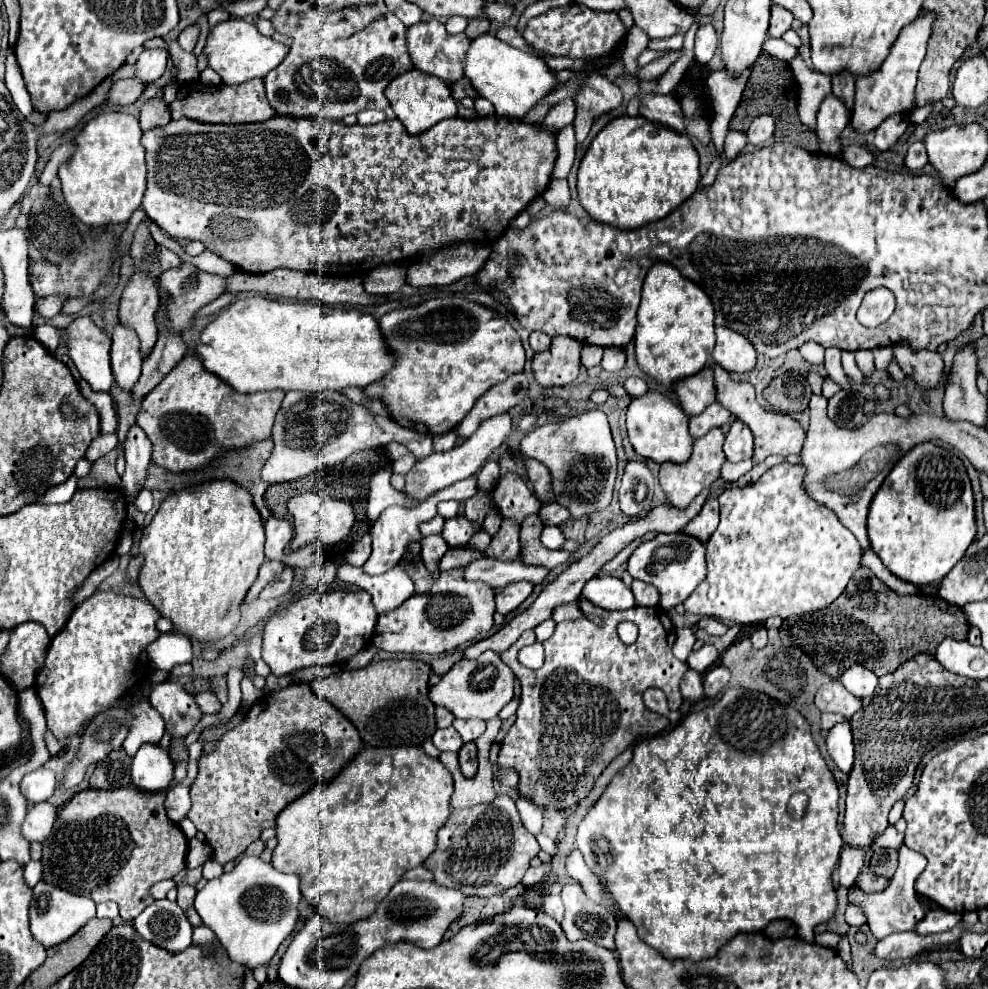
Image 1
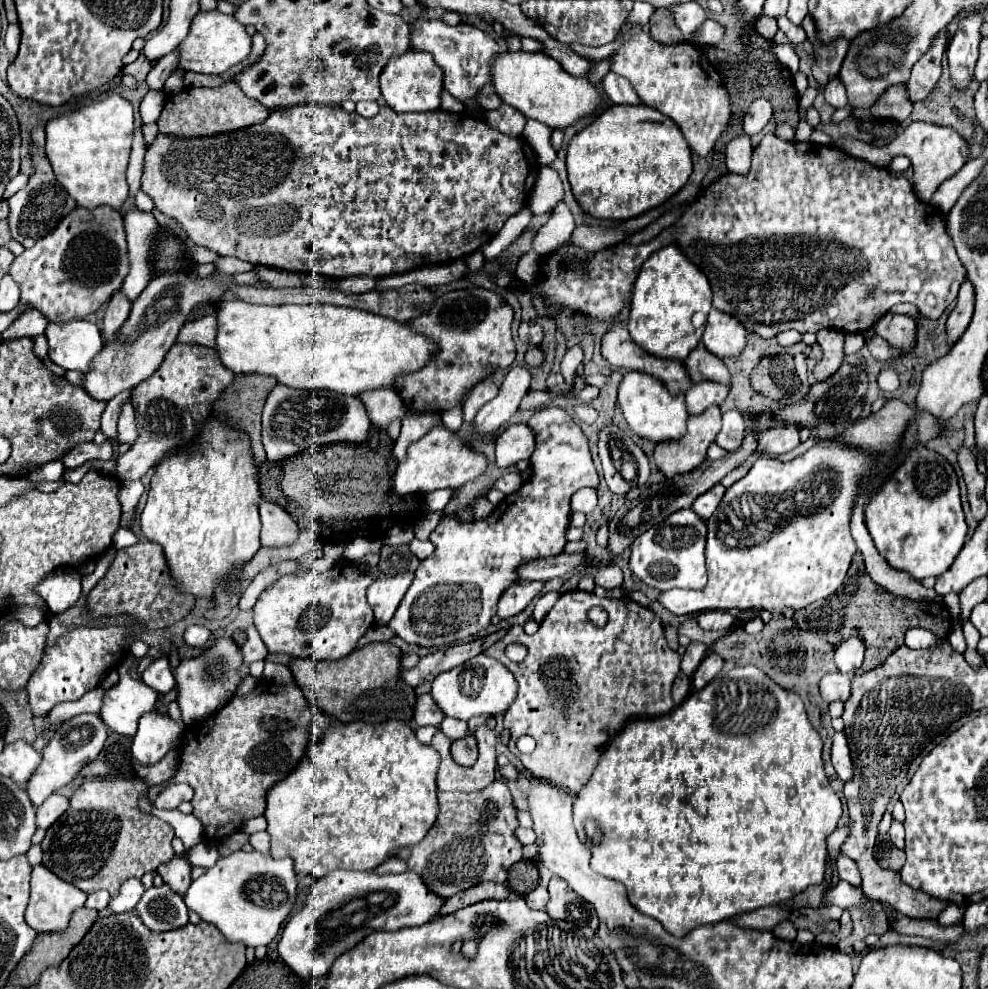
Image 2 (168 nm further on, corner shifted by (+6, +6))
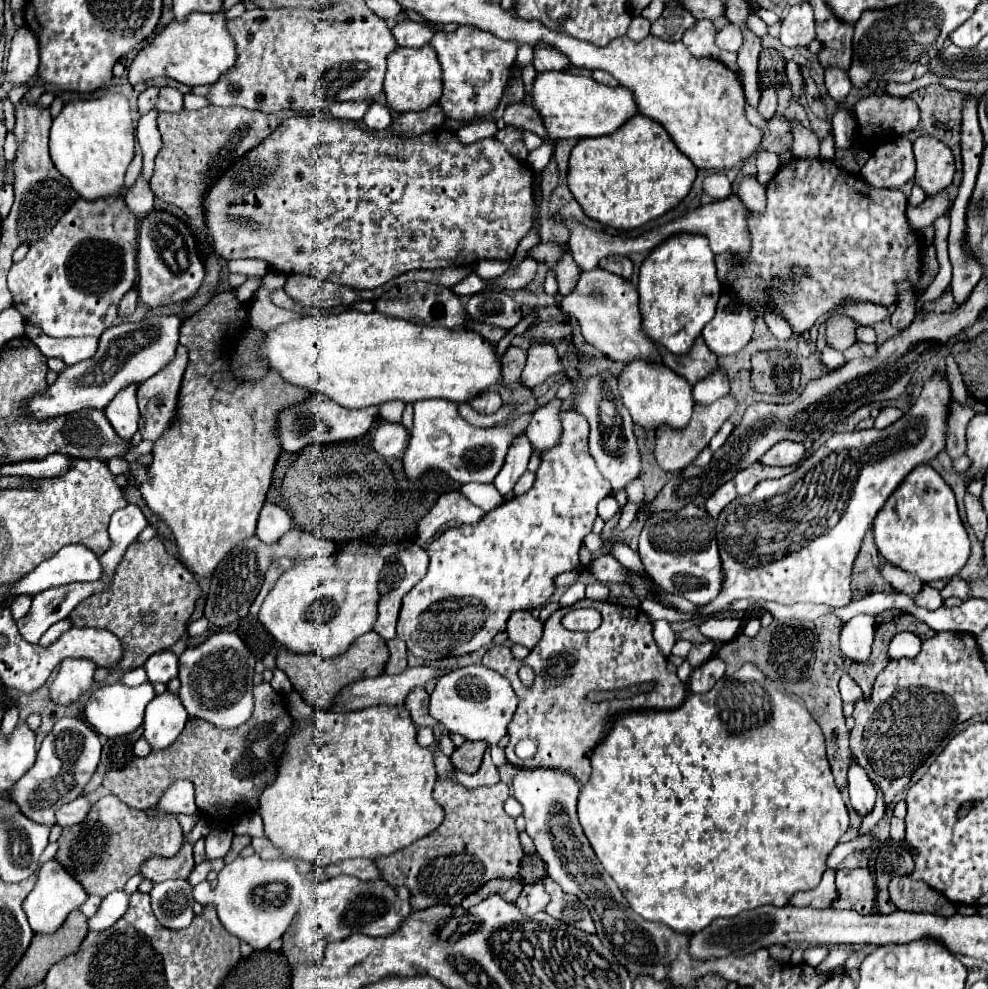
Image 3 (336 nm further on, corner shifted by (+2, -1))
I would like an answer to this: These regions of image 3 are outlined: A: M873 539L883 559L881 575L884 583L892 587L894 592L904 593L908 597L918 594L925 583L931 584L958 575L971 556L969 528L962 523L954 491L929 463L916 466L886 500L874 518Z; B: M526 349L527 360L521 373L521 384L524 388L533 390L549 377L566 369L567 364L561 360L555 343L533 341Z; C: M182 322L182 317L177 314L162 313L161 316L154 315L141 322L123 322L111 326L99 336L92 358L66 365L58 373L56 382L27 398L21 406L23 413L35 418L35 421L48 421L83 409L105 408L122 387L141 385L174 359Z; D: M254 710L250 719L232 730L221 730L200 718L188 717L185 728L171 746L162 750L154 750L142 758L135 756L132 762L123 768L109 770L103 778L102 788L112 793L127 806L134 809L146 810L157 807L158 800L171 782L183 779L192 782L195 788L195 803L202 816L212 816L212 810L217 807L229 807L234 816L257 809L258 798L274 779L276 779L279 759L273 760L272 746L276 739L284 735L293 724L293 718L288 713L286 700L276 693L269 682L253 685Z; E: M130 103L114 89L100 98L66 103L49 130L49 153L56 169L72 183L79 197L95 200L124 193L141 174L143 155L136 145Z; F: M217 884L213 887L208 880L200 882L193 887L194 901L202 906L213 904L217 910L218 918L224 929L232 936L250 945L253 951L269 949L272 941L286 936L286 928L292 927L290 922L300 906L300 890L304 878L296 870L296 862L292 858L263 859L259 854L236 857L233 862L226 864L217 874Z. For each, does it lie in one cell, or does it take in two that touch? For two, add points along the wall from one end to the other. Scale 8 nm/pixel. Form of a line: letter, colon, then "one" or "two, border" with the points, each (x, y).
A: two, border (883, 561), (888, 561), (907, 572), (914, 573), (925, 582)
B: one
C: one
D: one
E: two, border (136, 145), (133, 158), (124, 172), (123, 185), (125, 187)
F: one

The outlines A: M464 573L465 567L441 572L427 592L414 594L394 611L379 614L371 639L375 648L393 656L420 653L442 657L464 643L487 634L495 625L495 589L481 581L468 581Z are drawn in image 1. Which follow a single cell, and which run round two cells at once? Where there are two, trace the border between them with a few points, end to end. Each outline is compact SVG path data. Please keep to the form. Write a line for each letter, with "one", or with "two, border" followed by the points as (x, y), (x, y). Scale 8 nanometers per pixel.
A: one

